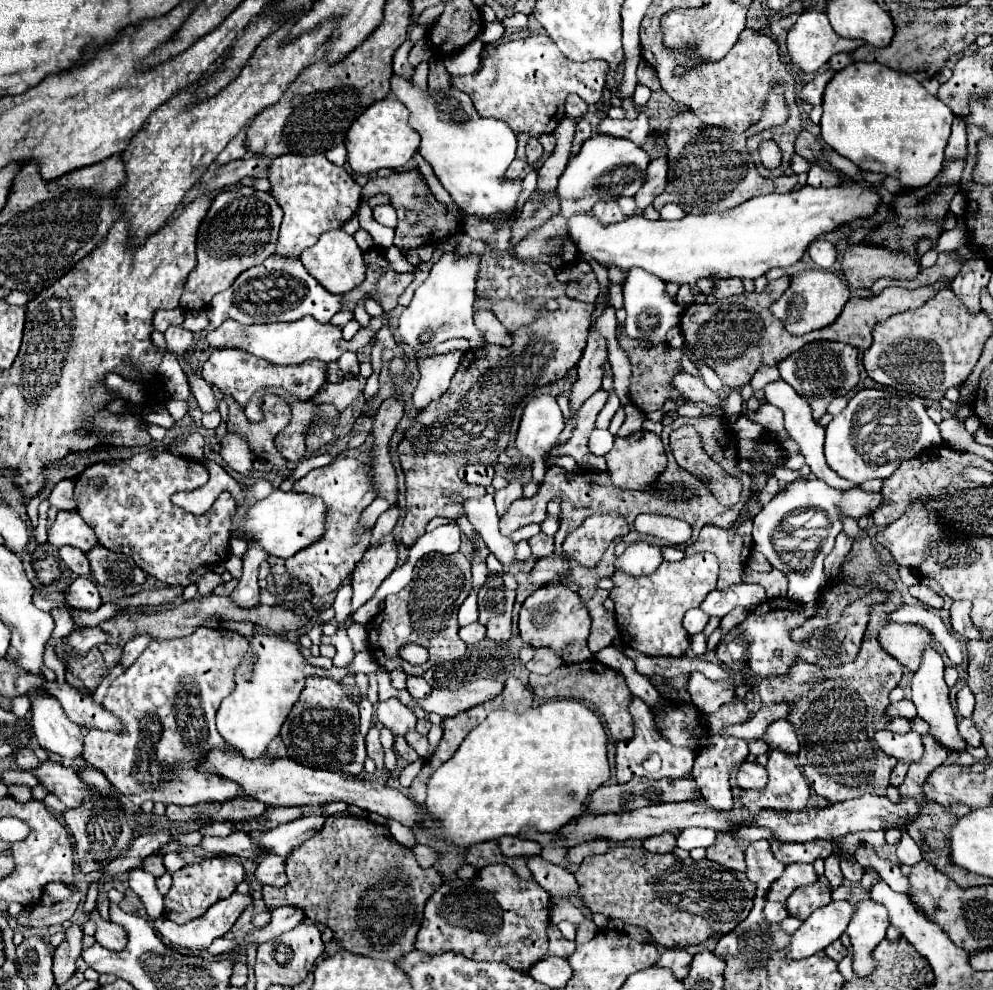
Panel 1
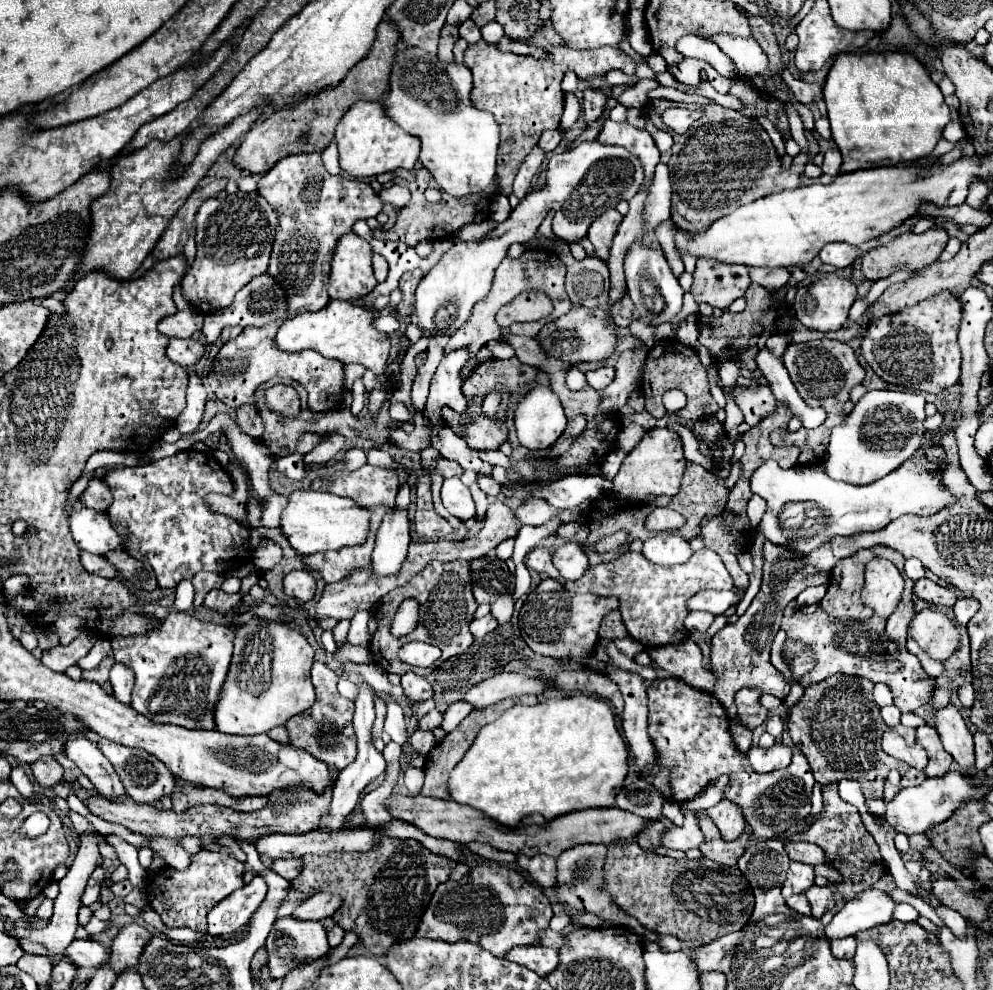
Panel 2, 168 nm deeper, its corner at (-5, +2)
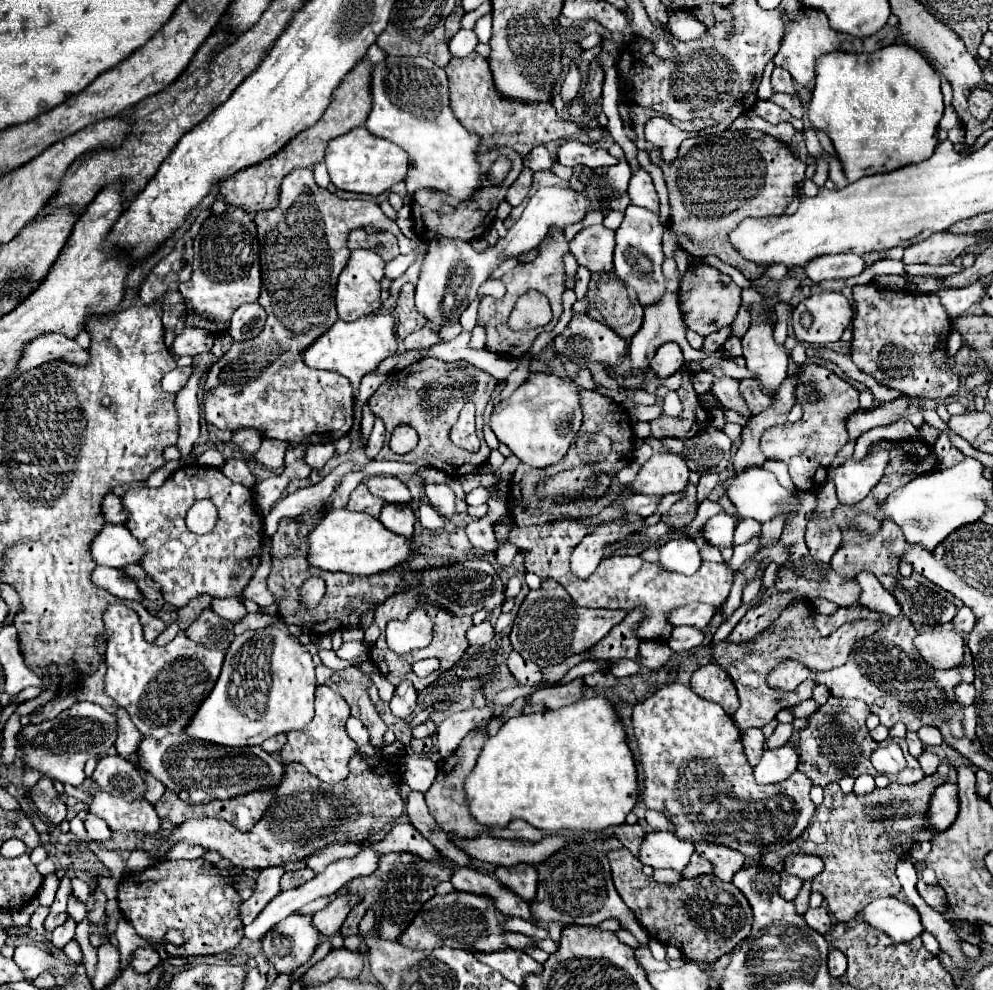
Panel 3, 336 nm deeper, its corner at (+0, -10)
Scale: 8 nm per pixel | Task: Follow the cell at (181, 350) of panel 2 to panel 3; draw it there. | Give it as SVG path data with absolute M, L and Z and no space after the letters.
M177 366L175 370L171 370L171 372L167 372L165 376L163 376L163 390L165 392L179 392L183 386L185 386L185 382L189 380L189 376L191 376L191 366L189 368L181 368L181 366Z

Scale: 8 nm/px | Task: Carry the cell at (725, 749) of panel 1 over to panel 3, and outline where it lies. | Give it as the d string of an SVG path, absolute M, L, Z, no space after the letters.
M693 842L695 850L699 854L703 854L715 868L715 876L721 880L731 880L733 874L743 868L745 856L741 856L741 852L733 852L733 848L725 848L725 846L717 846L717 844L709 844L709 842Z

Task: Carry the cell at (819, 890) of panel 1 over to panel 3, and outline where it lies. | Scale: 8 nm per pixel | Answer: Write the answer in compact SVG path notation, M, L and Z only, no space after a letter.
M819 906L819 908L809 908L803 918L805 918L805 922L807 922L813 930L817 930L819 934L829 932L829 928L831 928L831 916L829 916L827 908L823 908L823 906Z

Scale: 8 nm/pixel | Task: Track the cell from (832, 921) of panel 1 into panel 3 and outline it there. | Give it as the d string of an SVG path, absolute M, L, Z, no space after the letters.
M893 896L869 902L861 910L861 916L865 924L887 934L893 942L907 942L923 932L917 908Z

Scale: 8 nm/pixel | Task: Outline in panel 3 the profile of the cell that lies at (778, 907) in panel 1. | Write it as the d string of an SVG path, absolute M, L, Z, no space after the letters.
M805 880L801 892L799 892L797 898L793 900L797 914L803 914L803 912L809 908L809 894L811 894L811 880Z

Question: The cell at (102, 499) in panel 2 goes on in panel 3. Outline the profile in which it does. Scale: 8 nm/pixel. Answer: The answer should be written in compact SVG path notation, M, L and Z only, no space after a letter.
M107 494L103 498L103 504L101 504L101 512L105 516L107 522L115 522L115 524L123 524L127 518L125 518L125 510L121 506L121 500L119 496L115 494Z

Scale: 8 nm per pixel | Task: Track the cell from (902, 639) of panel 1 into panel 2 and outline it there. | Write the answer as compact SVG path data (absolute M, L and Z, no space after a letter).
M930 608L912 618L910 634L934 660L948 660L960 648L958 626L946 614Z

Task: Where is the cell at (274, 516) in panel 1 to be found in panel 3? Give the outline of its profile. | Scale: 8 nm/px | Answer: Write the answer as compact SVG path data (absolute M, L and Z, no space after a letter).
M347 508L329 510L315 528L307 534L307 562L315 568L329 572L347 572L347 574L377 574L403 564L413 556L413 542L389 532L377 518Z

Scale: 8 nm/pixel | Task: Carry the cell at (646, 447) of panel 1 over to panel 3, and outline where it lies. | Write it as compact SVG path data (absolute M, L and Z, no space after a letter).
M661 450L655 452L637 472L635 480L627 486L635 494L667 496L681 492L687 486L689 468L679 454Z

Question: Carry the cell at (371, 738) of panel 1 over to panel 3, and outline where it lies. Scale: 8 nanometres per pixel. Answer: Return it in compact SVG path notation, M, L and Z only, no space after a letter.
M319 664L315 668L317 672L317 684L327 684L329 688L333 688L339 696L345 698L345 702L351 706L351 714L361 718L361 722L365 724L365 728L371 734L371 746L381 748L383 746L383 732L387 730L385 722L381 720L381 716L377 714L375 706L371 704L371 698L367 694L367 686L371 684L369 676L363 674L357 668L345 668L339 672L341 680L333 682L331 680L331 670L325 668L323 664Z

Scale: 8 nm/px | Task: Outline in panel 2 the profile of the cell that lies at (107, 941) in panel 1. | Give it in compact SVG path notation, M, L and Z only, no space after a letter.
M132 922L122 928L122 932L114 938L112 950L110 950L110 966L116 972L122 972L126 966L136 966L140 960L140 954L144 946L150 942L152 932L144 926Z

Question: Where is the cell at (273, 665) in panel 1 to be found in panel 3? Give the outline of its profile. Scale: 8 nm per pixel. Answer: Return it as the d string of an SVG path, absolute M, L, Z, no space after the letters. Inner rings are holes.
M267 626L263 630L247 630L231 642L213 692L203 700L185 732L191 738L221 746L255 746L271 736L305 728L315 714L317 682L313 668L307 648L285 628ZM263 688L269 688L265 712Z

